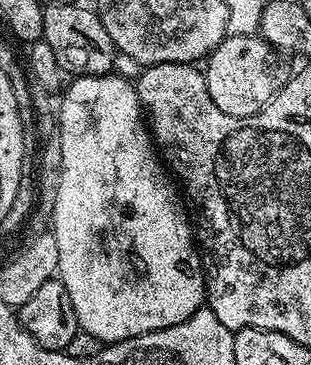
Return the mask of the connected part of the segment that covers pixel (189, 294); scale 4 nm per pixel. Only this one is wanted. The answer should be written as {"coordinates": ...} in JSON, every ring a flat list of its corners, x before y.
{"coordinates":[[116,73,81,75,70,81,72,83,68,85,67,92,63,95,63,104,59,107,57,130,61,135,63,172,60,175,59,188,53,195,55,212,51,215,52,228,50,227,57,241,57,261,59,262,57,278,65,285,69,293,69,301,73,301,73,313,77,313,81,330,102,340,104,344,120,343,122,339,132,339,166,327,175,327,204,306,205,268,201,262,200,252,197,250,197,239,193,234,193,223,189,218,188,208,153,142,153,136,145,122,143,106,139,104,136,84,130,79,123,79]]}

